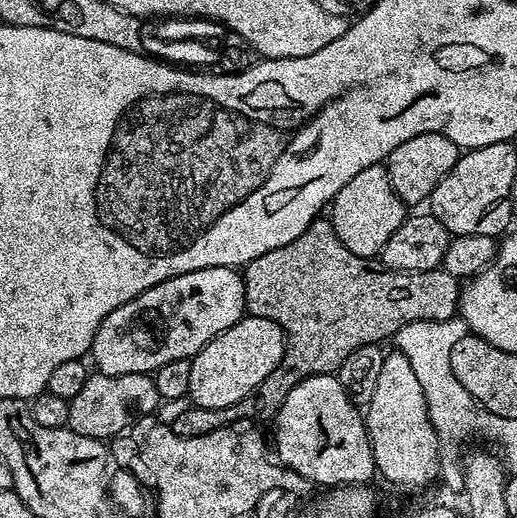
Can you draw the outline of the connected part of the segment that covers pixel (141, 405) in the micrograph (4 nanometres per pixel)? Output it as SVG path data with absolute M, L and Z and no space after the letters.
M95 372L87 376L83 389L71 399L69 429L80 435L99 439L113 439L135 421L153 414L160 405L156 383L149 373L132 375L104 375Z

